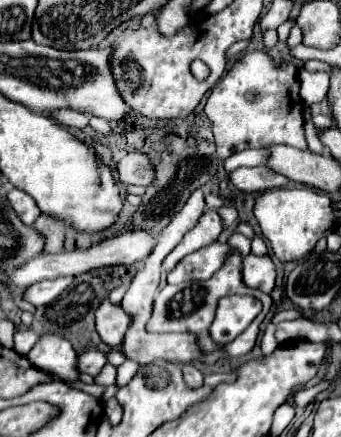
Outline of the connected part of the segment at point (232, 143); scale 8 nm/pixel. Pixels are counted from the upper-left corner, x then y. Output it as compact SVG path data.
M256 51L238 59L214 85L204 107L206 117L212 121L217 157L225 160L234 152L254 149L254 141L274 141L276 145L284 143L296 149L306 149L302 99L298 89L300 81L294 65L282 63L282 67L276 67L274 59L256 55Z

